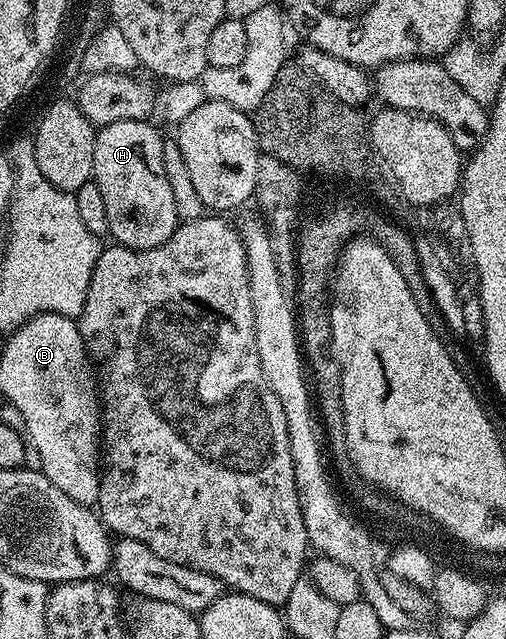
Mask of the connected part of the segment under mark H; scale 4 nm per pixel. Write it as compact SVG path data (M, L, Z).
M148 119L114 121L99 128L94 141L92 182L98 185L106 204L108 235L119 246L135 251L154 249L162 245L178 226L174 209L174 193L162 169L162 149L165 136L160 136Z

